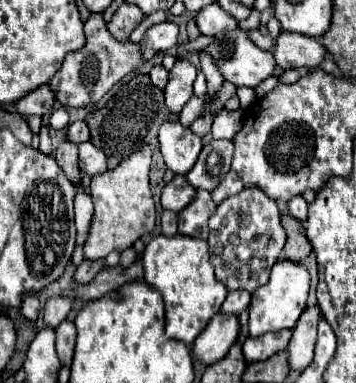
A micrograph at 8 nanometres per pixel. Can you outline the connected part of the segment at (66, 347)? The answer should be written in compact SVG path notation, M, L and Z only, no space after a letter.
M61 321L59 327L55 329L57 335L57 355L63 365L71 365L73 359L73 349L75 349L75 325L71 321Z

